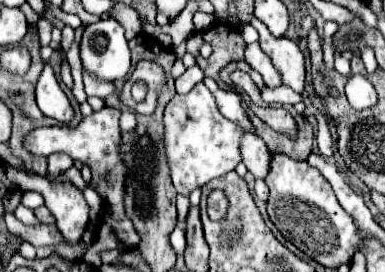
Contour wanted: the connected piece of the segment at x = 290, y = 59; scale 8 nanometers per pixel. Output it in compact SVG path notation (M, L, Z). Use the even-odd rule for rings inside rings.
M255 17L249 24L259 32L261 50L273 60L275 68L281 72L283 84L291 86L295 92L303 92L305 60L303 60L303 52L299 50L299 46L293 40L285 38L285 36L275 38L269 32L269 28Z

